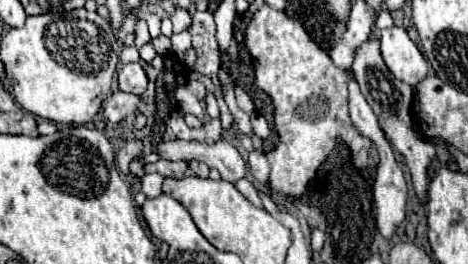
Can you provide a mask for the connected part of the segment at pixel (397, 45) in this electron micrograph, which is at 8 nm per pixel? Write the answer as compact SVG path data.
M402 27L380 31L380 43L382 57L396 79L414 87L428 75L428 61Z

